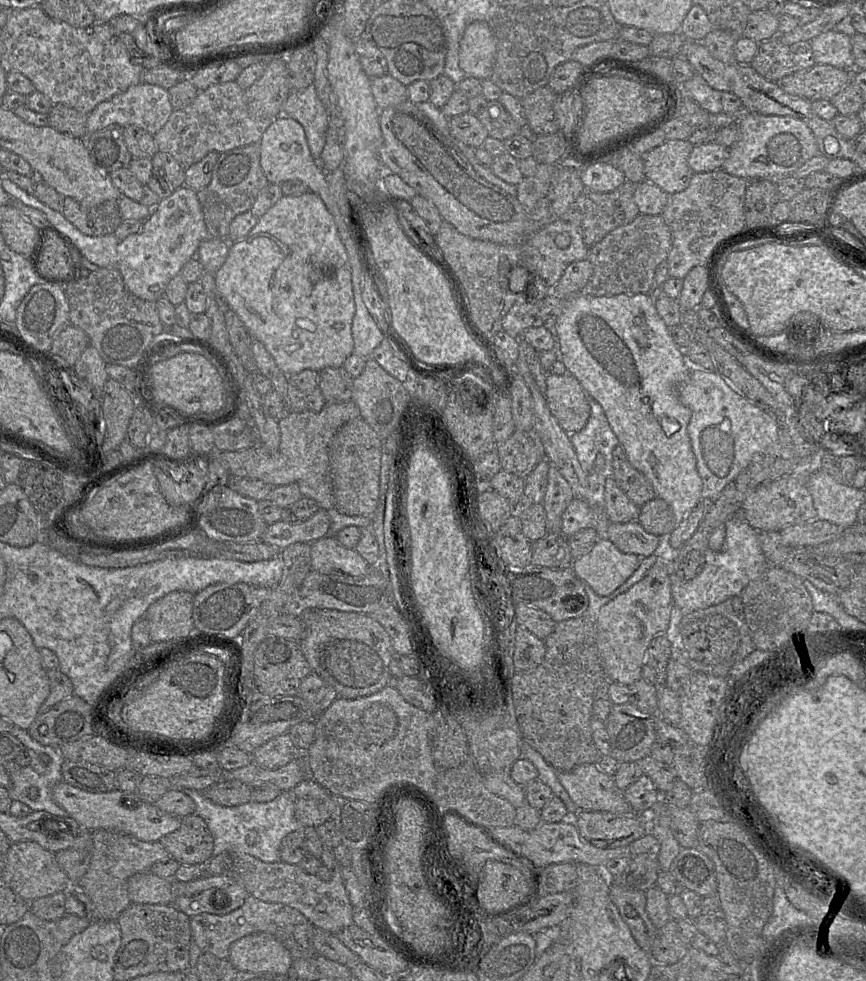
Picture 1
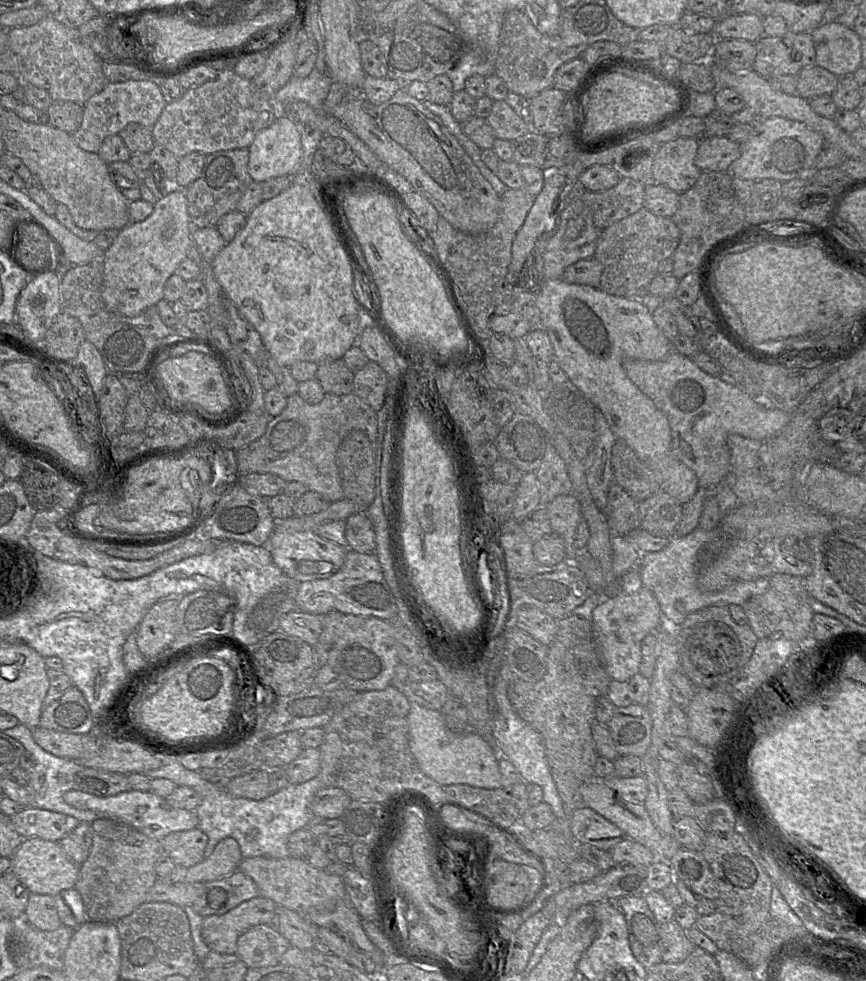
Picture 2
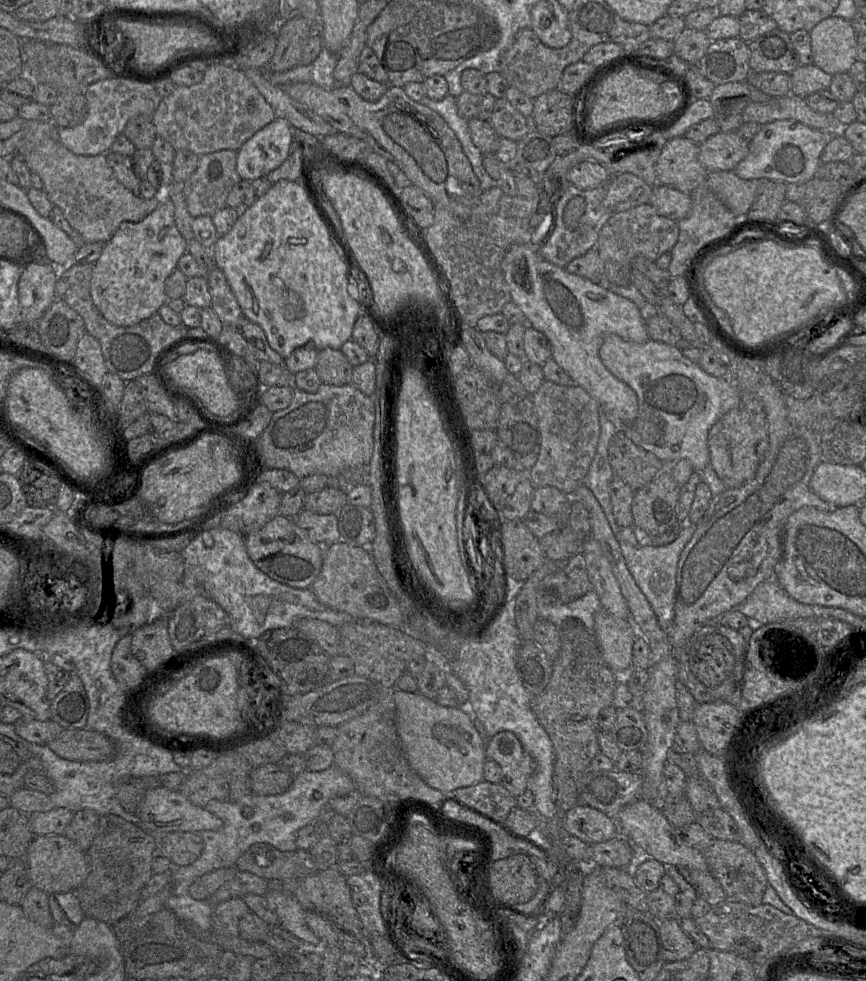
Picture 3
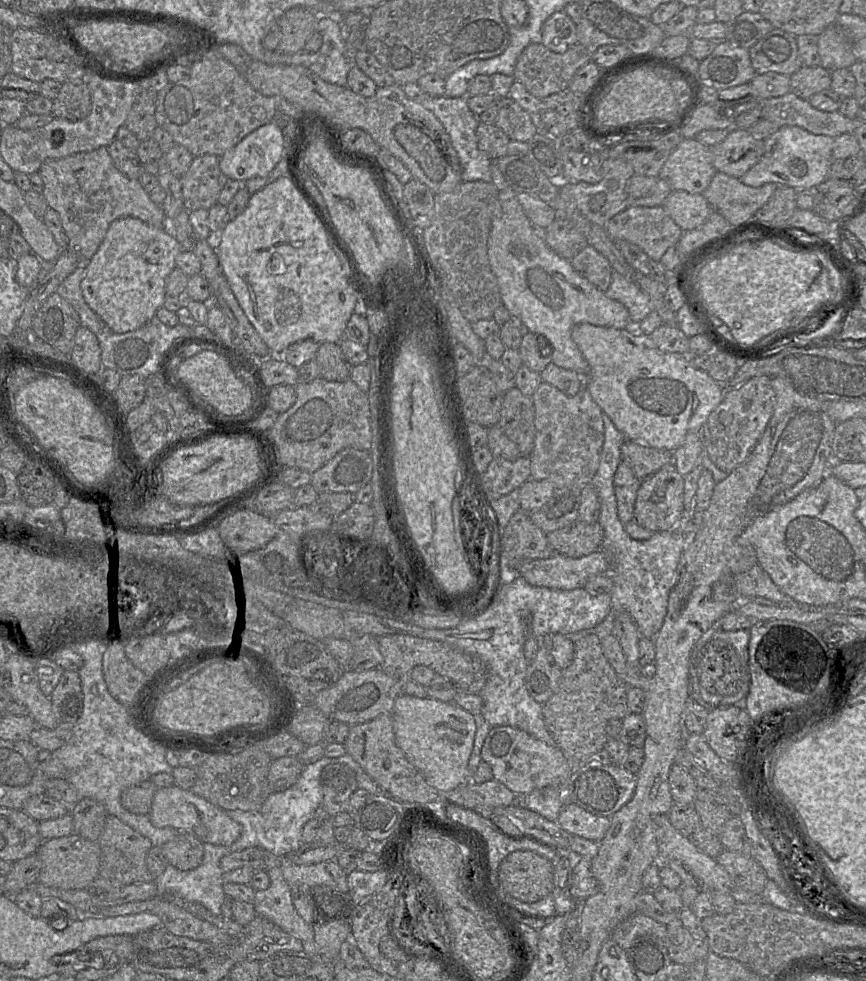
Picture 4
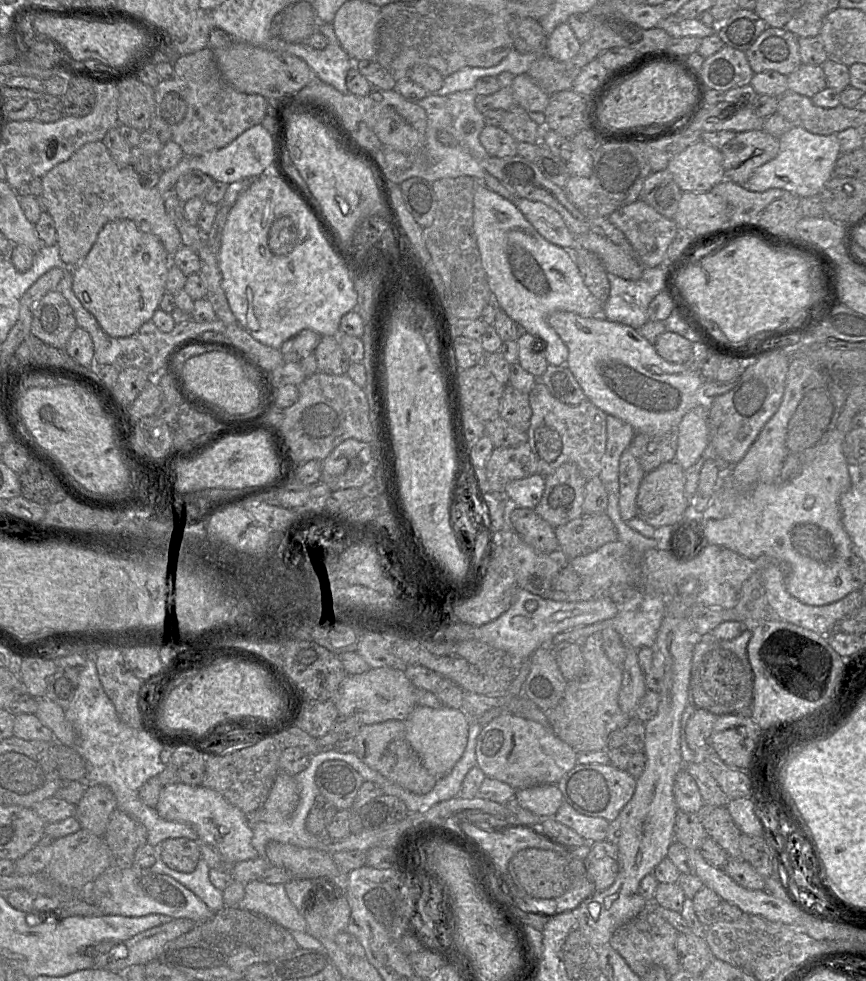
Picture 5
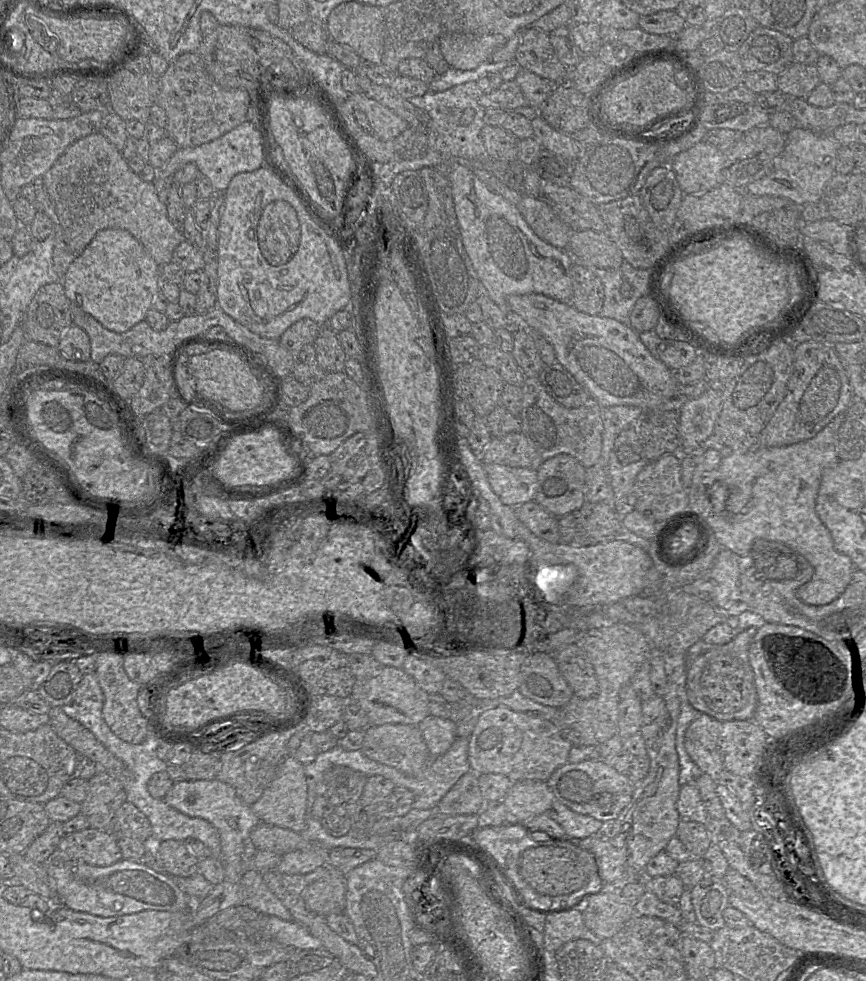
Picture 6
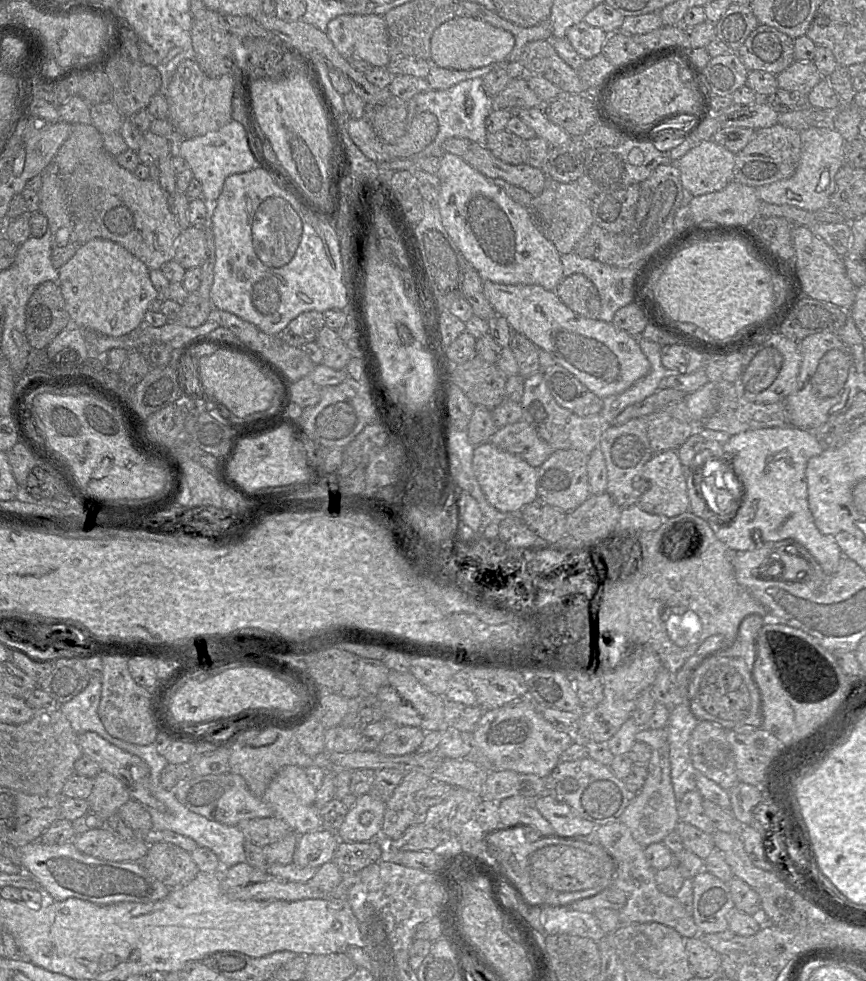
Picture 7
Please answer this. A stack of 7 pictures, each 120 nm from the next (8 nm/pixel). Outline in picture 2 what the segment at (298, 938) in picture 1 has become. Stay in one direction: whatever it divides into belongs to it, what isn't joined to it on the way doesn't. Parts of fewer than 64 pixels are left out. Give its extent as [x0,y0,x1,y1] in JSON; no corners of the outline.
[201,896,277,955]

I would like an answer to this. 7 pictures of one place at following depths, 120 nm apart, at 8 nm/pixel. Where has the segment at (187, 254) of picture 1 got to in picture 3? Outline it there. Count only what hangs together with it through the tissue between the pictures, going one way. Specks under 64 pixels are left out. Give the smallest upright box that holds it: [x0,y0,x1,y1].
[90,196,187,327]

